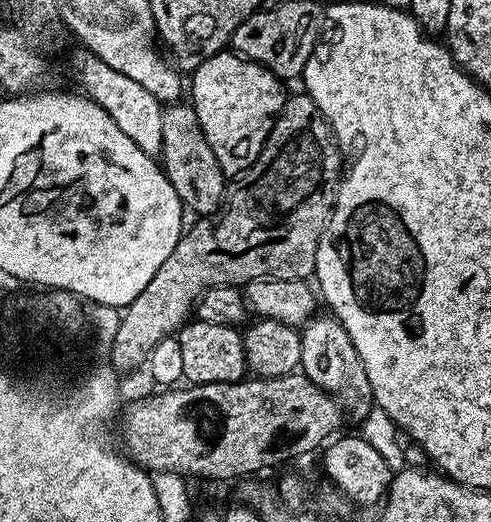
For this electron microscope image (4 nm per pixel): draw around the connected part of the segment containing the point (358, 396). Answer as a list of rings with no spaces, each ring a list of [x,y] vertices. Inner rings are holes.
[[[315,313],[314,317],[301,327],[302,365],[301,373],[306,375],[312,384],[320,387],[325,394],[334,397],[343,415],[362,420],[369,414],[374,404],[372,384],[368,384],[368,372],[364,372],[364,364],[360,360],[360,352],[352,344],[344,324],[333,313]]]

